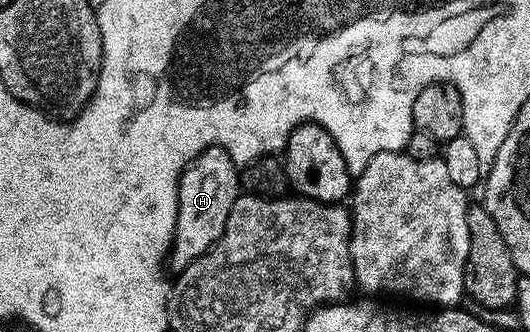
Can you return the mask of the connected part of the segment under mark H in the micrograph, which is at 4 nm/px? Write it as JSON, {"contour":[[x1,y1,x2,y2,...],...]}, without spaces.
{"contour":[[208,145,182,170,178,179,176,212,172,222,174,236,168,245,168,265,174,271,189,267,220,239,228,223,228,211,240,196,239,166,219,145]]}

